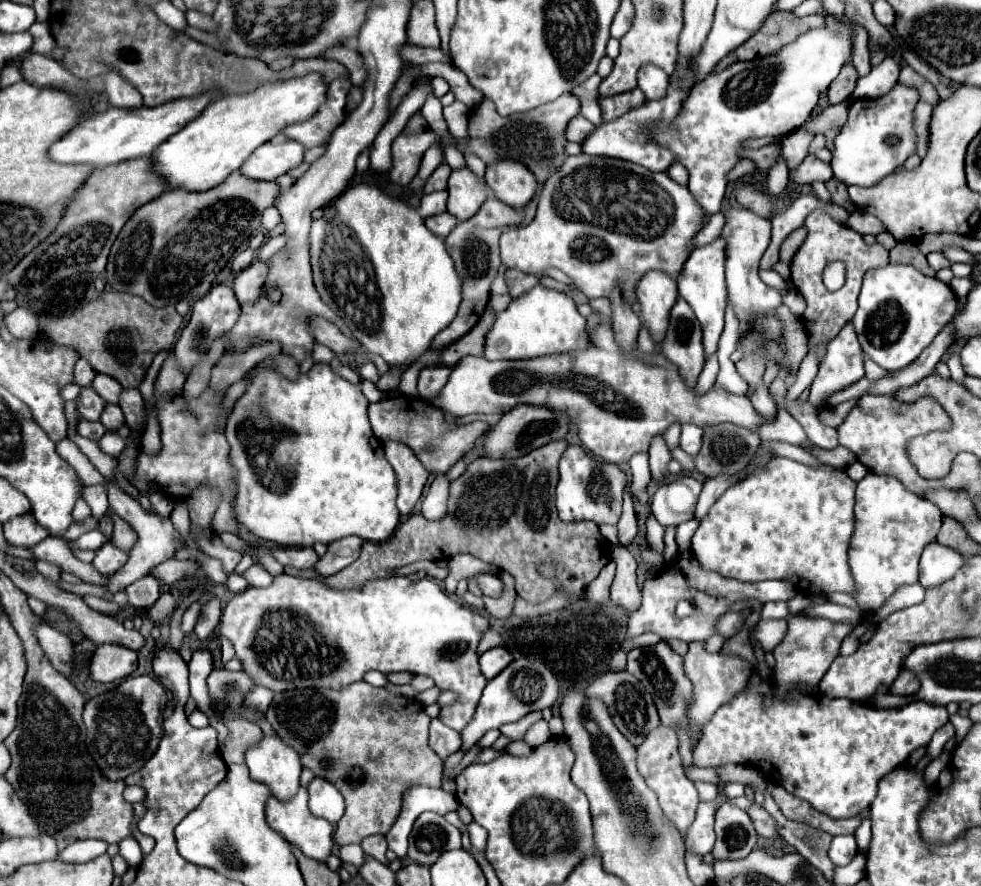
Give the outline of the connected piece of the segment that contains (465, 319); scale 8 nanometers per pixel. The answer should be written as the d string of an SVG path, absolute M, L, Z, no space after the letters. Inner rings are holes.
M488 197L484 201L484 205L480 207L480 211L472 219L458 223L454 227L454 231L446 237L446 249L448 249L450 257L454 259L458 275L462 277L462 303L460 303L456 319L444 331L440 331L436 335L432 349L442 349L442 347L450 345L452 341L460 339L466 331L470 331L480 321L480 317L488 305L488 299L490 299L490 285L500 269L498 239L508 227L528 225L534 219L534 211L536 211L536 203L530 203L528 207L522 207L522 209L512 209L512 207L504 205L502 201L498 201L496 197Z

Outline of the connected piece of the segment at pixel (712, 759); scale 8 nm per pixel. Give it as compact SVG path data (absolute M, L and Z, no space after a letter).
M760 679L760 683L756 687L752 687L750 681L748 681L746 687L740 693L736 693L732 697L732 701L722 705L714 713L714 717L706 723L706 727L702 731L702 741L694 749L694 763L696 763L696 767L720 767L724 763L742 763L742 765L750 765L750 767L758 767L758 769L770 769L768 775L770 775L772 781L780 783L788 793L794 793L796 797L808 801L816 811L820 811L820 813L824 813L824 815L828 815L832 819L848 819L848 817L856 817L860 811L868 809L872 805L874 797L876 797L878 781L884 775L888 775L894 767L902 765L914 749L918 749L922 745L928 745L932 735L934 735L934 731L940 729L942 725L946 725L948 721L950 721L950 715L948 715L946 707L930 705L926 701L912 701L912 703L908 703L904 707L898 707L898 709L878 709L878 707L872 707L868 703L858 703L858 701L850 701L850 699L832 699L832 697L826 697L826 695L796 693L796 695L788 695L786 699L780 699L780 695L774 689L774 683L768 681L768 679Z

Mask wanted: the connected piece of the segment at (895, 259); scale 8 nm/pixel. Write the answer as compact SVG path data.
M898 243L890 251L890 263L894 263L894 265L914 265L920 273L926 273L926 275L932 275L932 277L936 275L936 271L928 265L926 257L912 243Z

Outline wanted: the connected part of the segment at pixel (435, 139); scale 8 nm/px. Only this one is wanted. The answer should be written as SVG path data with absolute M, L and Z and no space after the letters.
M424 129L422 133L402 131L392 143L394 167L388 173L390 181L398 183L398 185L408 185L412 181L412 177L418 173L418 167L422 163L424 153L432 145L438 145L442 151L444 151L444 145L446 145L444 139L432 129Z

